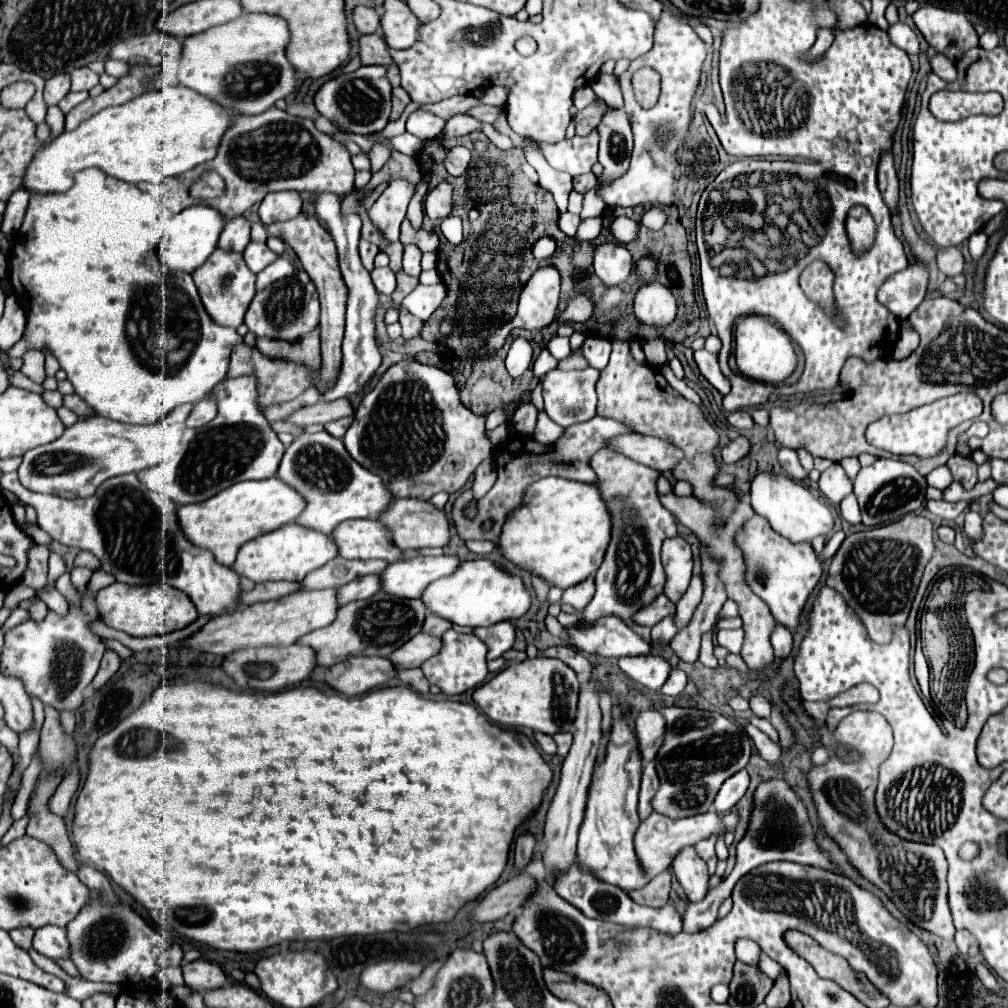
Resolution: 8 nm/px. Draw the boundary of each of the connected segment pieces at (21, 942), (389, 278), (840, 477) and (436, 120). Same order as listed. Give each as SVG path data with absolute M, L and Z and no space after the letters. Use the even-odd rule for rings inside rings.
M18 927L18 929L10 931L10 937L12 937L12 941L14 941L18 947L30 951L32 939L34 939L34 929L32 929L32 927Z
M390 267L374 269L374 271L372 271L372 283L376 285L378 293L382 293L382 295L392 295L392 291L396 289L394 271L392 271Z
M834 463L832 467L828 467L820 479L818 479L818 487L820 491L826 495L826 499L834 505L838 505L850 491L852 491L852 481L848 479L848 475L844 473L844 469Z
M416 111L408 117L406 121L406 131L416 135L418 139L422 141L428 141L428 139L436 139L440 135L440 131L444 129L444 119L430 113L430 111Z

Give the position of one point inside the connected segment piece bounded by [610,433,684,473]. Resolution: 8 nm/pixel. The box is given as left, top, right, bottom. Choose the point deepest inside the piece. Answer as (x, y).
(653, 452)

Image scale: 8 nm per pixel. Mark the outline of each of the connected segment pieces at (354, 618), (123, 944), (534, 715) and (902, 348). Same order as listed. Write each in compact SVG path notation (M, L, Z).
M378 591L378 595L370 599L342 605L332 625L300 637L298 643L314 647L318 665L326 665L326 667L358 655L388 657L392 655L392 651L396 651L400 645L404 645L408 639L412 639L416 633L422 631L424 619L426 619L426 607L420 599L400 599L384 591Z
M90 893L90 905L86 905L66 929L72 945L72 961L84 971L84 979L88 981L106 981L116 985L138 983L142 979L154 977L164 967L180 967L182 963L180 945L160 935L132 909L124 905L100 905L96 893Z
M536 657L502 669L490 681L480 685L472 693L472 699L490 721L502 727L528 727L532 731L554 735L574 725L578 691L578 677L566 663L560 659Z
M904 325L904 329L900 331L900 339L898 339L896 347L894 347L892 357L894 357L894 359L904 359L904 357L908 357L908 355L918 347L918 343L920 343L918 333L916 333L912 327Z

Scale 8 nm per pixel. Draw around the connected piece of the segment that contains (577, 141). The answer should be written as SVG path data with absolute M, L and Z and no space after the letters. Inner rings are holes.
M593 129L585 138L574 135L572 139L562 139L558 143L546 143L542 141L540 143L540 151L542 155L546 157L546 161L556 169L556 171L566 171L570 173L572 177L576 175L582 175L582 173L588 173L592 169L594 163L598 163L598 131Z

